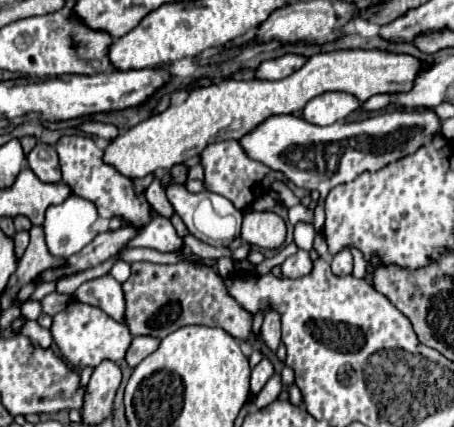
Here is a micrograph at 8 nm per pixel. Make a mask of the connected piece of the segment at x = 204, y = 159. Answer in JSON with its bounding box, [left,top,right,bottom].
[201,141,285,209]

